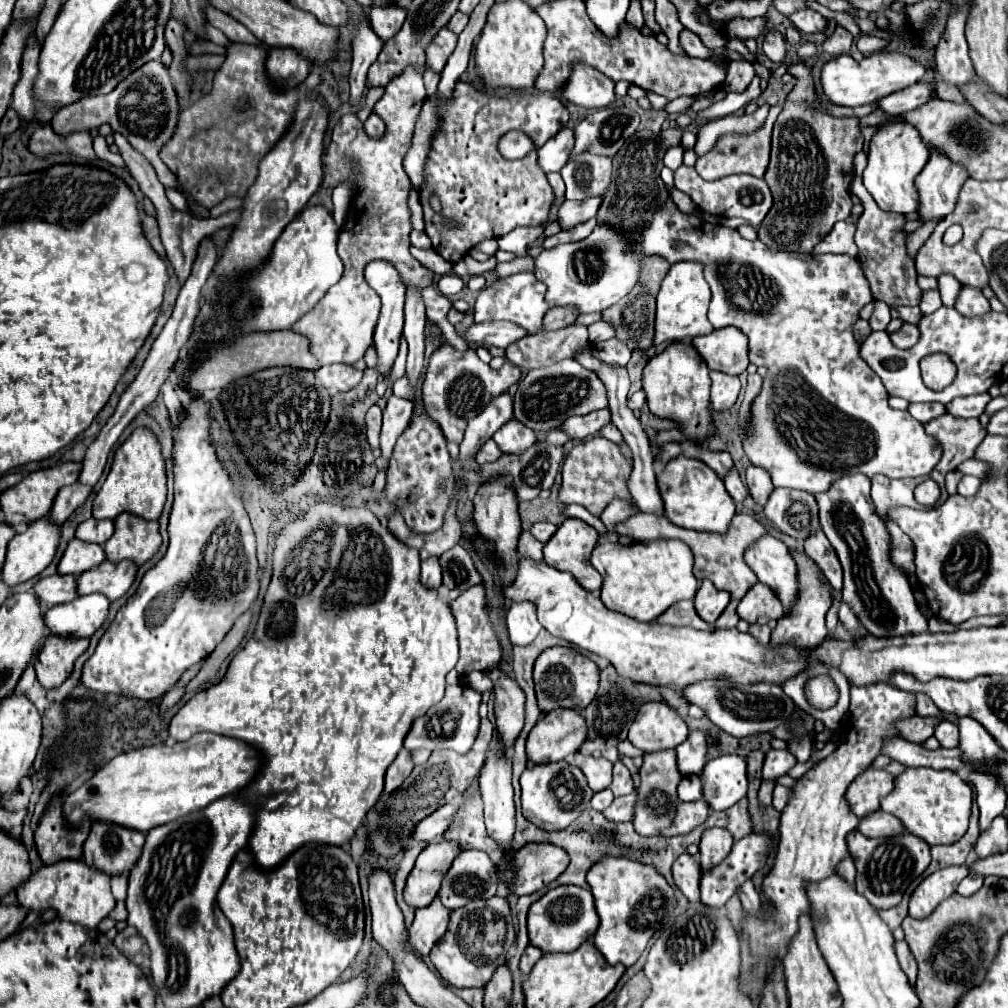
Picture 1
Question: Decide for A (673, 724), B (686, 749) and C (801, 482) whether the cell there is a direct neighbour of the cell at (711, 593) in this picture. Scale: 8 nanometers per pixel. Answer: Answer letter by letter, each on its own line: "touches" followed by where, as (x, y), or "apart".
A: apart
B: apart
C: apart

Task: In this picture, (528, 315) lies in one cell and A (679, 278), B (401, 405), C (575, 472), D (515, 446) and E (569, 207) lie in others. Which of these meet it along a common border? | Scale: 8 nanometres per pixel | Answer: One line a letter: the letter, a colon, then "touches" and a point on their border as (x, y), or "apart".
A: apart
B: apart
C: apart
D: apart
E: apart

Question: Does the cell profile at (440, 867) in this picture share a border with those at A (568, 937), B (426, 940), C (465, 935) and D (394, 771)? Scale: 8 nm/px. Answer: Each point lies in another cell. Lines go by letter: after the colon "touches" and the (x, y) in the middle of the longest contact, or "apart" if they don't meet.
A: apart
B: touches (428, 904)
C: apart
D: apart

